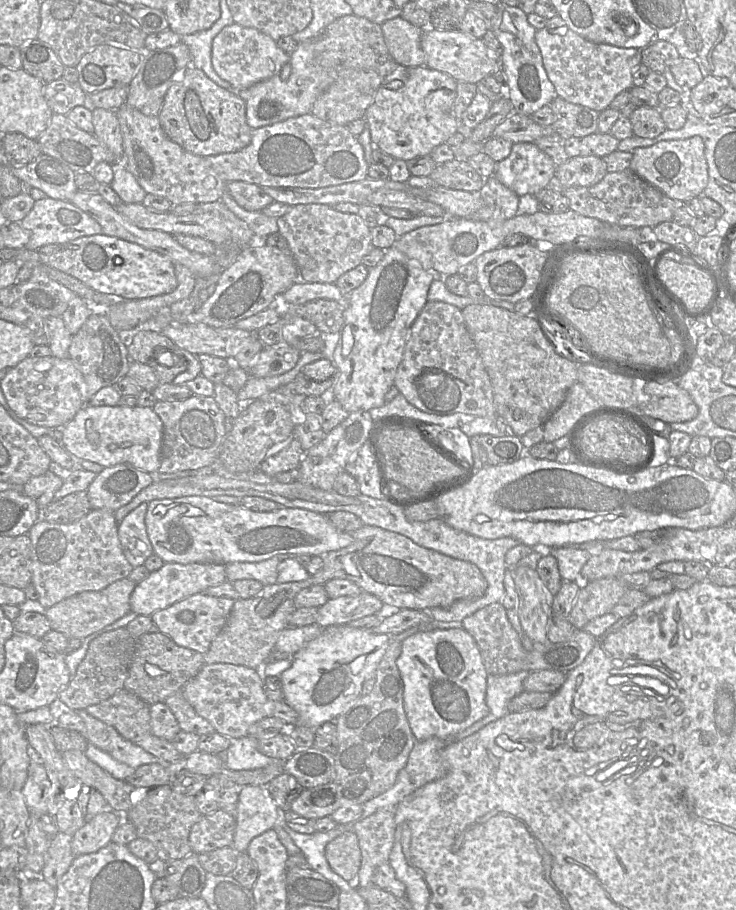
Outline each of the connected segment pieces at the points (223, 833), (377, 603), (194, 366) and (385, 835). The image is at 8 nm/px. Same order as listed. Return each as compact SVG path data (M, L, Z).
M217 809L211 814L201 815L191 827L189 845L197 854L232 846L235 826L234 813Z
M364 591L354 596L329 598L318 608L316 624L322 628L347 625L350 621L378 613L383 606L379 598Z
M160 350L157 360L149 361L160 384L181 385L201 374L201 364L194 354L187 350Z
M380 810L351 825L361 851L361 865L354 881L355 887L372 885L375 869L388 863L394 844L394 810Z

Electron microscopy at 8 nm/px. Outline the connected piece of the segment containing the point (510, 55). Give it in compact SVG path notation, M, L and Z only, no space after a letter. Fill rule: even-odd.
M498 5L498 12L488 22L502 45L502 69L507 77L507 98L514 112L531 116L544 105L549 104L558 95L545 71L541 51L535 41L535 29L527 19L527 14L518 6Z

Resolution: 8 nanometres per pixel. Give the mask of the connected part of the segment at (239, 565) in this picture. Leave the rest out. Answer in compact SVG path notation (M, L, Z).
M277 556L260 562L234 562L226 565L226 579L235 582L241 579L254 579L263 585L277 583L277 567L280 559Z

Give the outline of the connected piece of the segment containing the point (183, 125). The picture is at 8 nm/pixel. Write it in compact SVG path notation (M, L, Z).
M194 66L187 67L169 87L157 116L167 137L194 155L236 152L251 142L245 101L238 92L220 87Z

